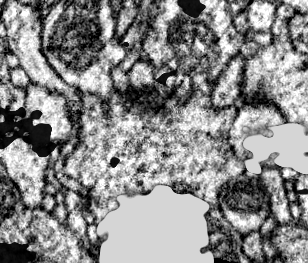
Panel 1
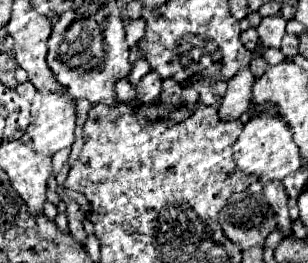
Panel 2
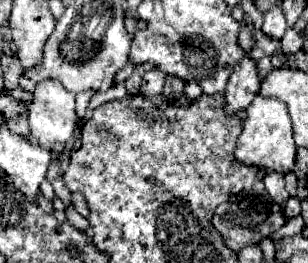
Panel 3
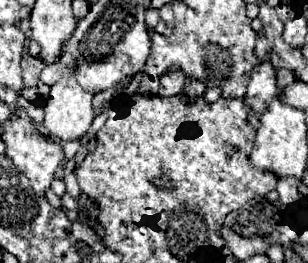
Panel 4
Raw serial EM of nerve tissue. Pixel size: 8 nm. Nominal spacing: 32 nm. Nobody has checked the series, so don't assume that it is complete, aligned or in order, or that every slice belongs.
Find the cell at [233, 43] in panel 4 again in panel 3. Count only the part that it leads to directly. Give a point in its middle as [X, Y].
[191, 35]

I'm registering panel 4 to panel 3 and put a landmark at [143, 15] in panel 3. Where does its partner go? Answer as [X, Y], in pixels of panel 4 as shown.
[163, 20]

